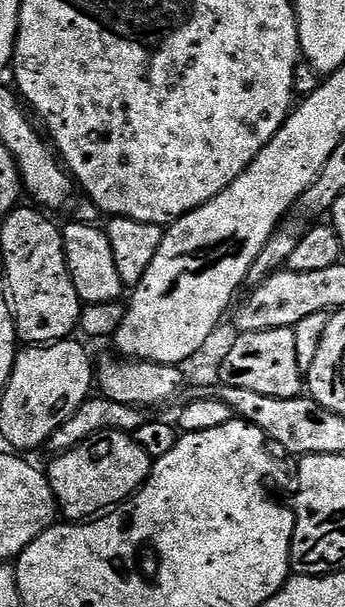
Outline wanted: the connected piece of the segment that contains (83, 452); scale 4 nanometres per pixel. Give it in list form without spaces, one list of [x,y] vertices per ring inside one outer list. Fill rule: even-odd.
[[[104,430],[90,436],[82,444],[55,455],[51,460],[53,462],[46,466],[48,483],[56,497],[59,513],[63,517],[65,514],[68,517],[65,519],[72,524],[83,523],[128,501],[143,486],[154,461],[136,443],[133,435],[117,430]]]

